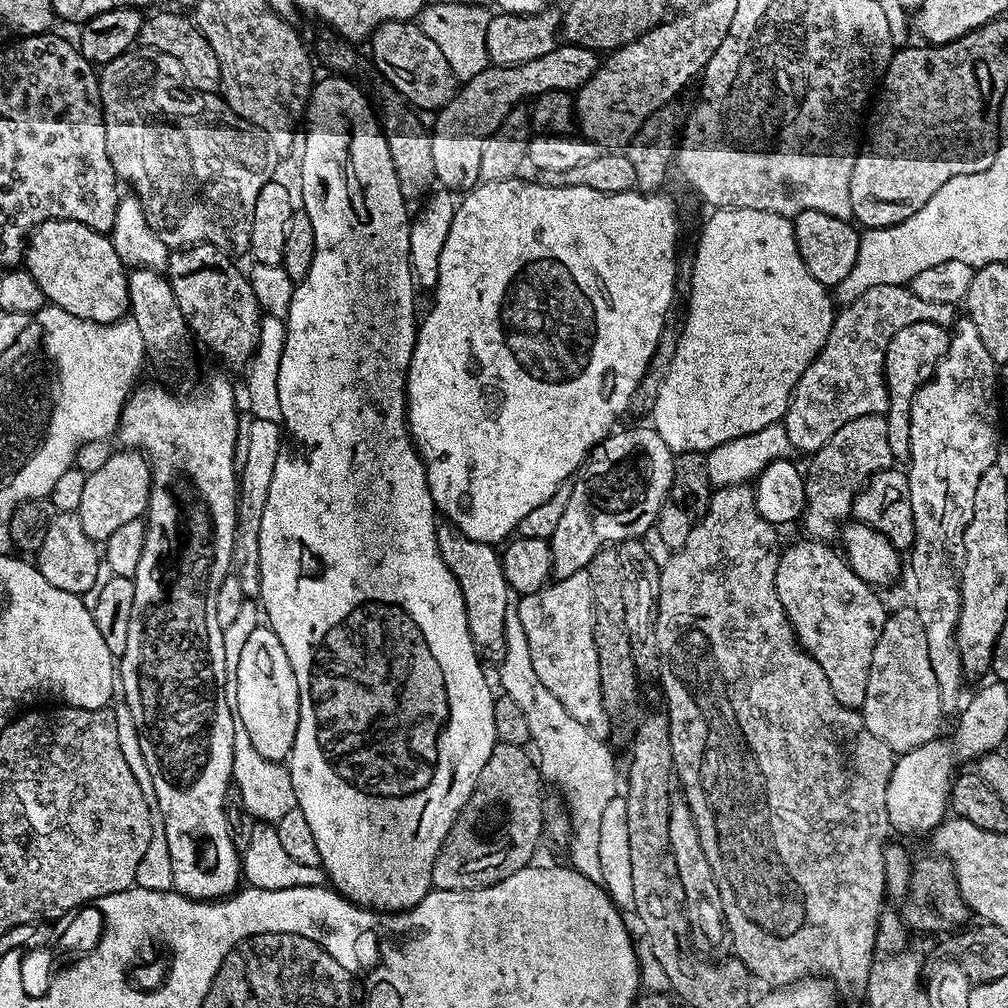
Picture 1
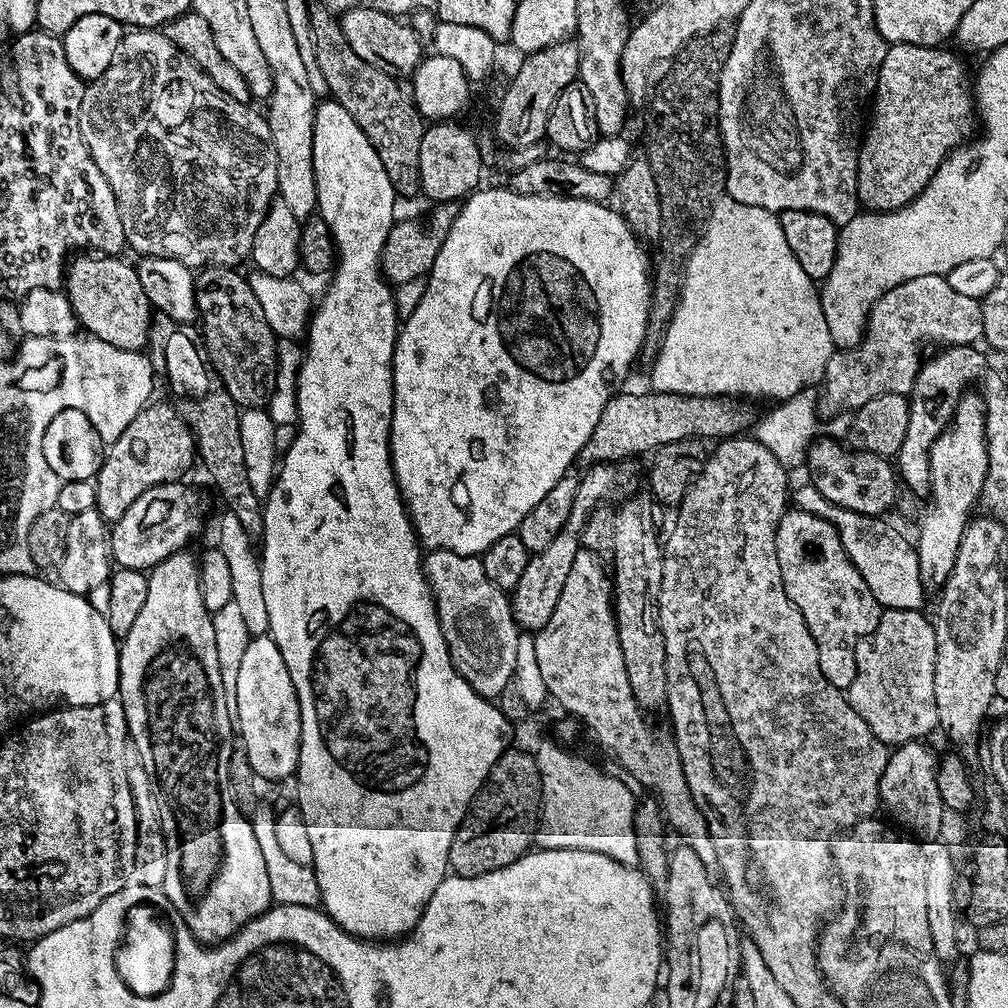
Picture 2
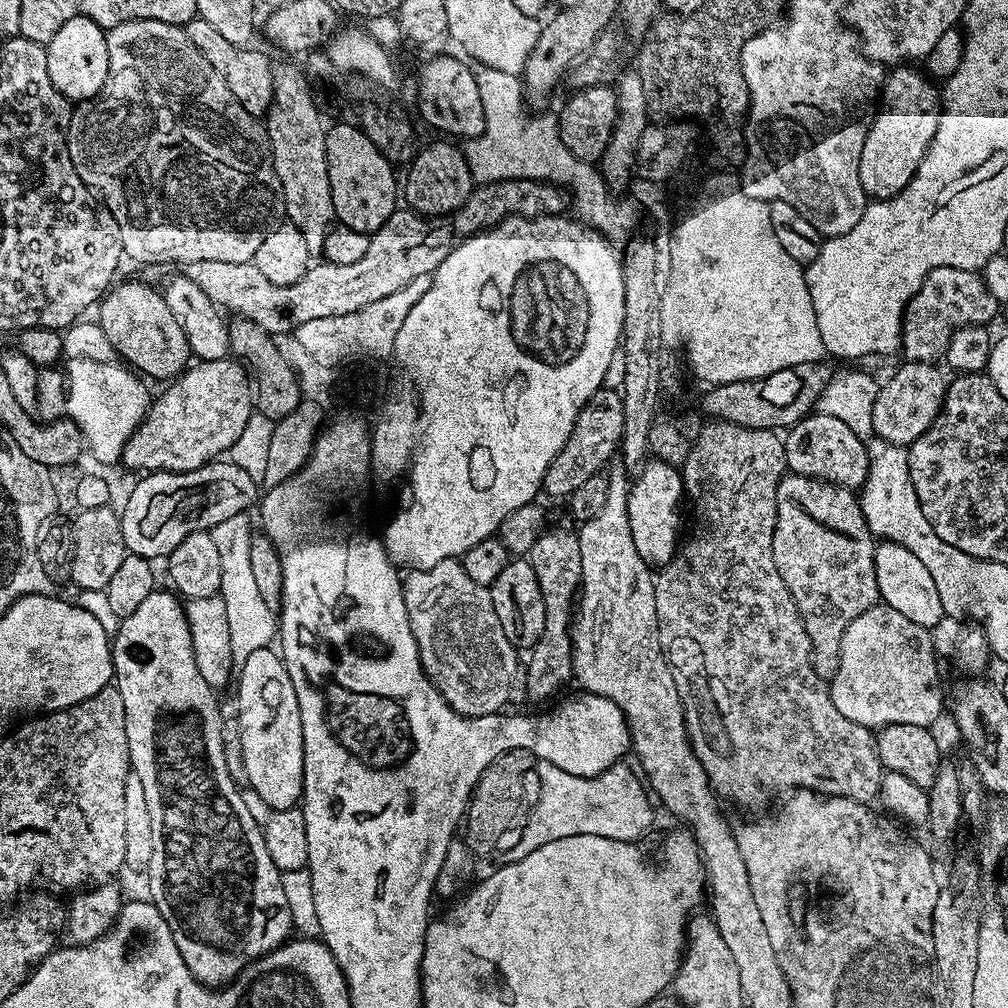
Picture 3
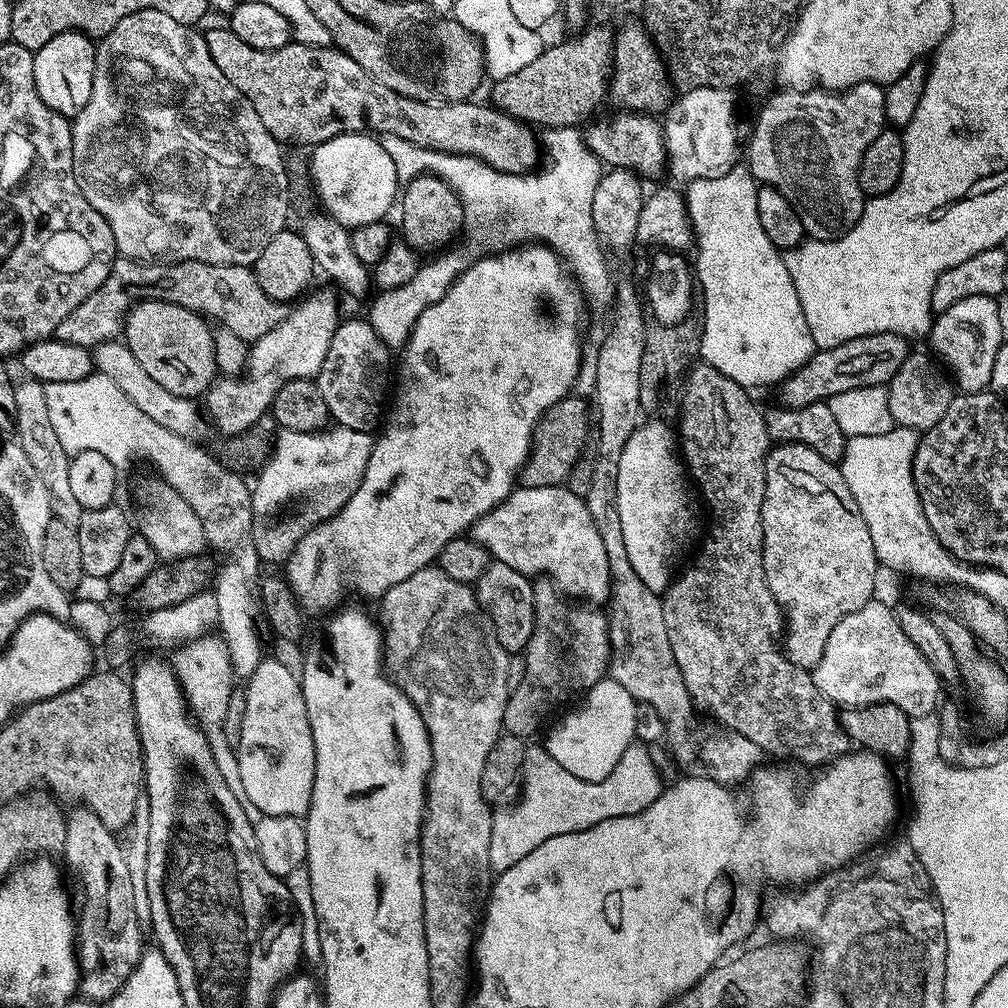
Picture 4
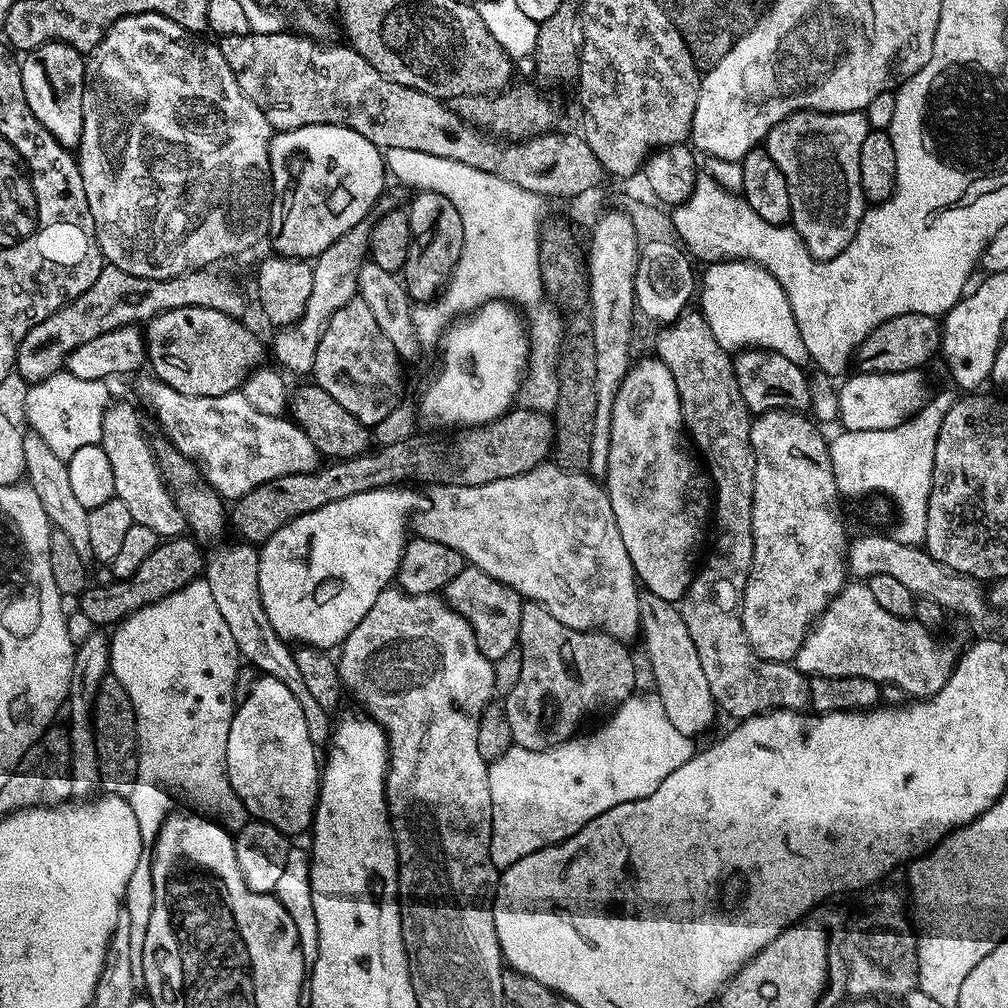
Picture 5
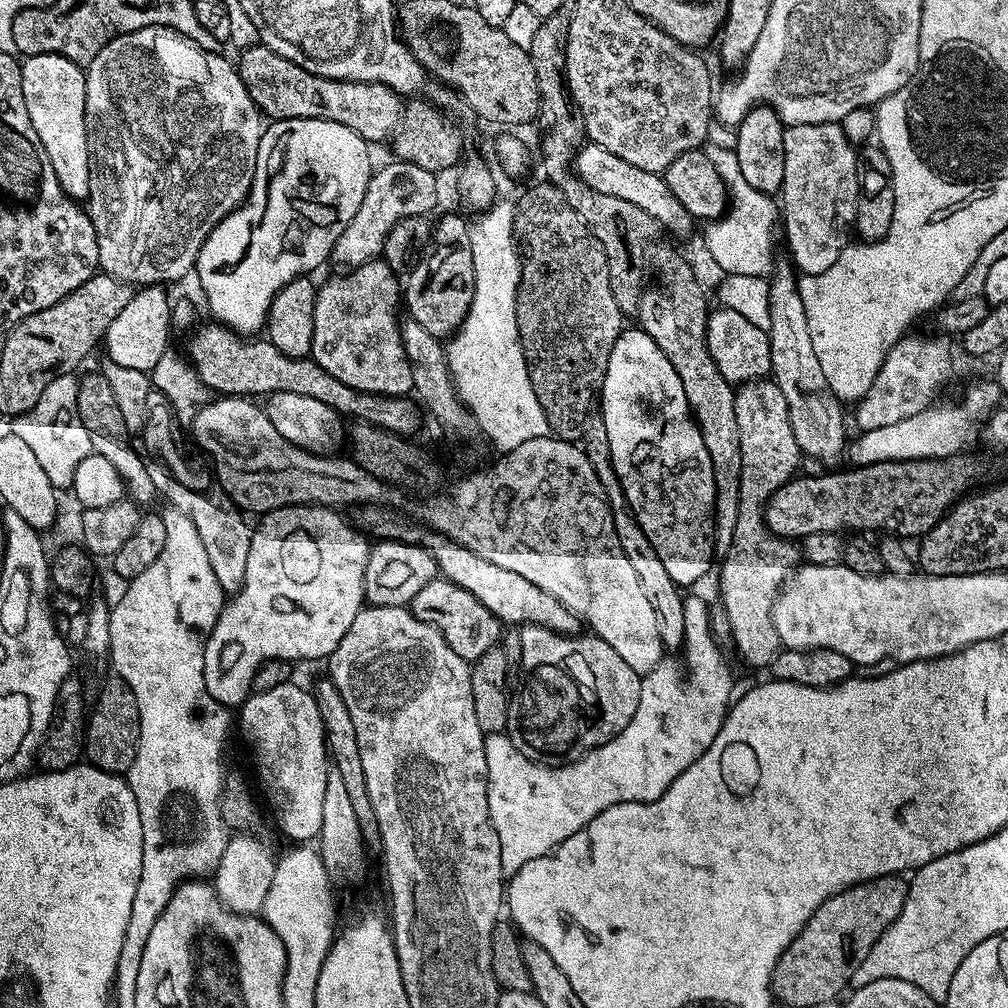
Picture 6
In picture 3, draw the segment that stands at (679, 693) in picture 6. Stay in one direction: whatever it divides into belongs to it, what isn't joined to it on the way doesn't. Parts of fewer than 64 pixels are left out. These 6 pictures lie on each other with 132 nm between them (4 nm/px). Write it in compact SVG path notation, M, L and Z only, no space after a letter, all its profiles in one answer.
M539 761L535 765L534 776L540 779L540 797L527 813L522 838L518 838L514 846L503 852L503 863L512 864L538 850L538 846L546 846L546 842L574 834L639 841L643 837L640 835L652 824L653 801L645 781L626 765L621 762L613 768L607 768L600 776L586 777L571 776L550 762Z

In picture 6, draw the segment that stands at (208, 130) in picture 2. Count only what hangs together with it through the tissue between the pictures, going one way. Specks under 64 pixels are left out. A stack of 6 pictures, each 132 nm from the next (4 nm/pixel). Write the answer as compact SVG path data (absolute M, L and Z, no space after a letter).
M146 26L130 34L116 36L86 66L86 134L88 135L88 157L90 158L90 186L86 211L92 219L92 225L98 238L99 271L106 276L113 276L133 286L167 285L167 280L180 280L191 273L196 266L196 259L206 242L206 238L226 218L244 203L254 178L260 133L262 131L262 113L250 98L242 82L239 71L228 60L223 60L220 52L202 50L190 38L178 34L169 28Z

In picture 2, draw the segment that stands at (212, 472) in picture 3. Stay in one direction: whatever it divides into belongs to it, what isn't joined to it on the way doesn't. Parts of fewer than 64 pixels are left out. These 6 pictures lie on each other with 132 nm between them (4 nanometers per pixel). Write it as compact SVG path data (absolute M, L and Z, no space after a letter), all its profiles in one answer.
M181 481L159 484L143 491L130 504L129 510L111 527L111 552L113 563L117 567L151 571L160 561L188 546L188 542L201 530L204 516L208 510L208 500L204 493L186 486Z

